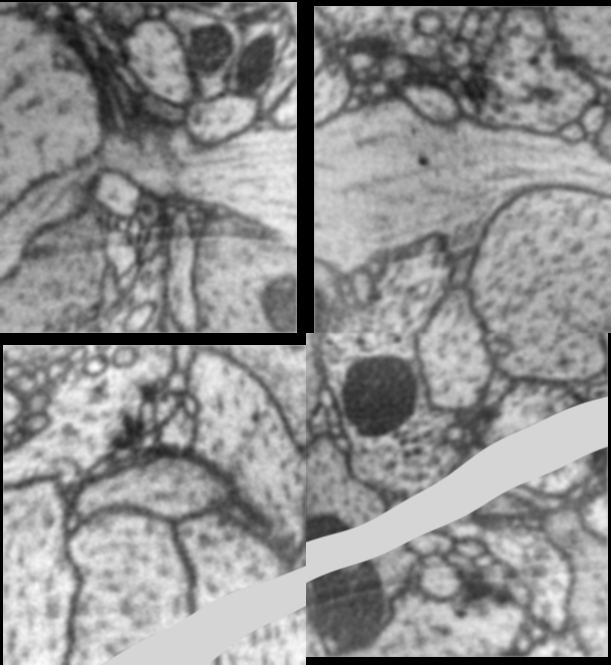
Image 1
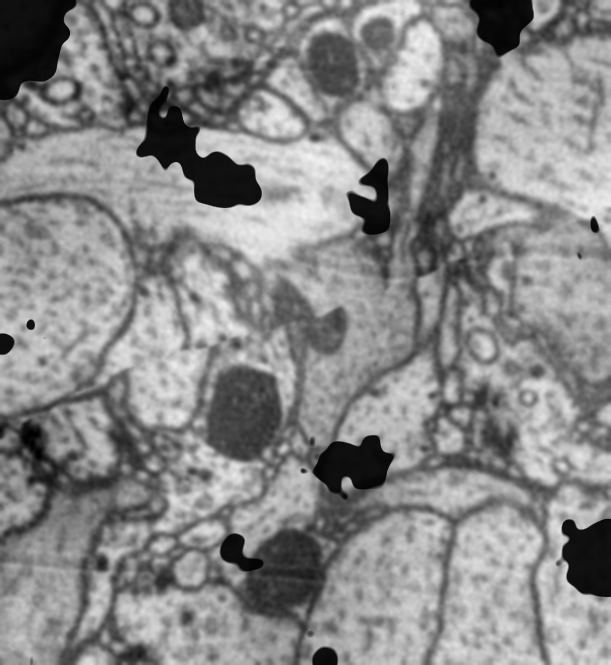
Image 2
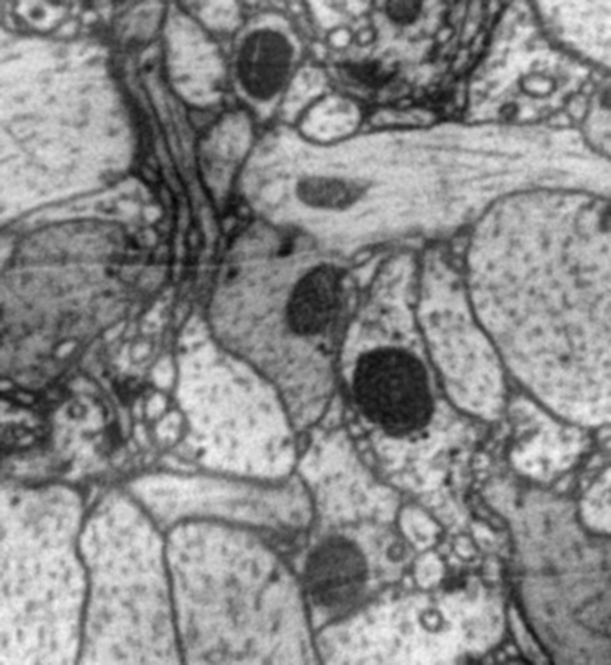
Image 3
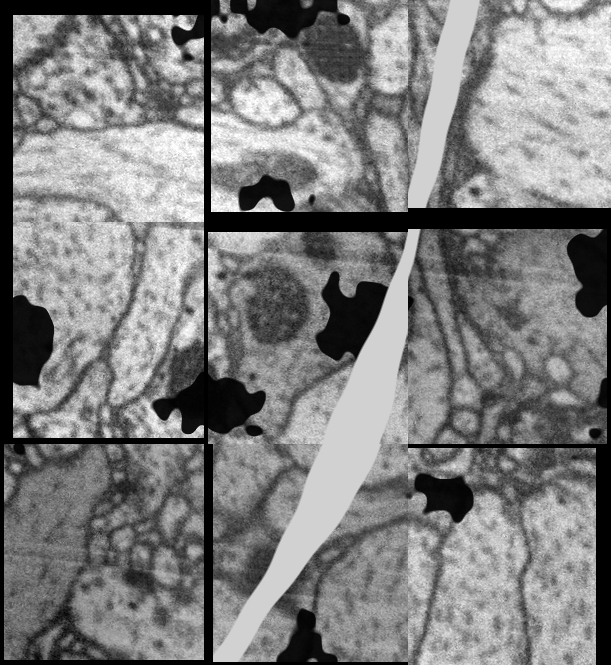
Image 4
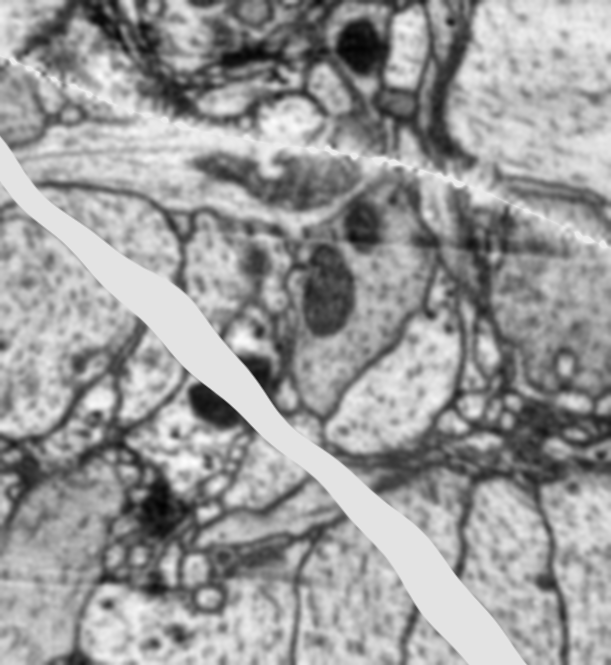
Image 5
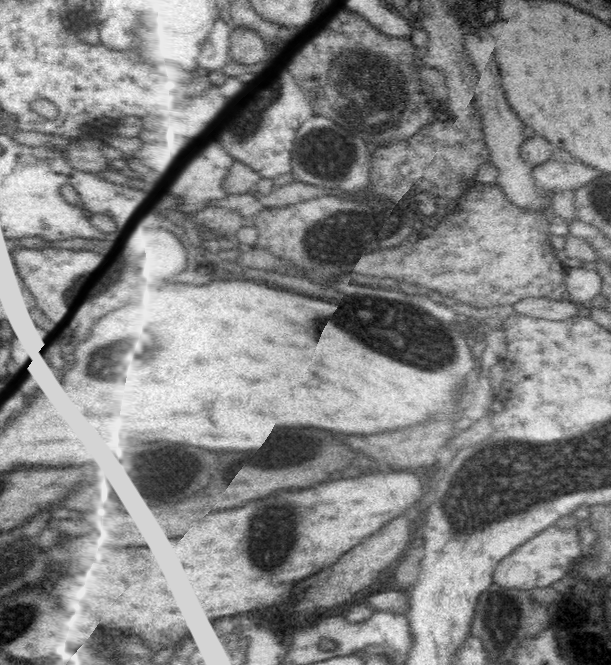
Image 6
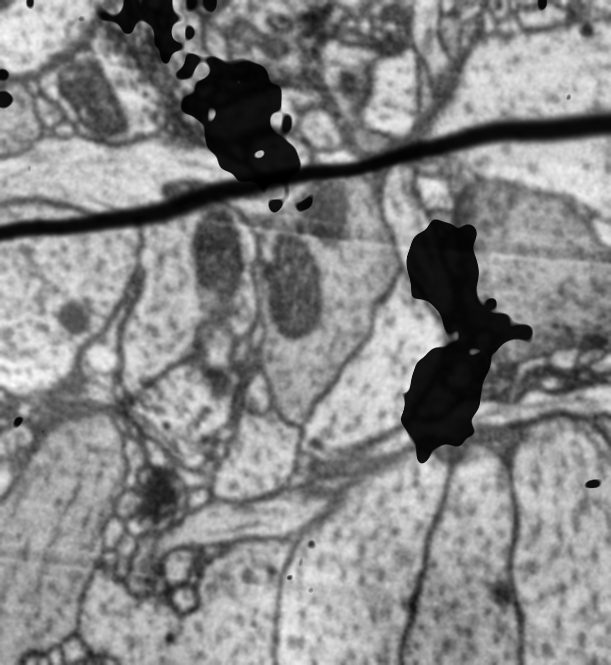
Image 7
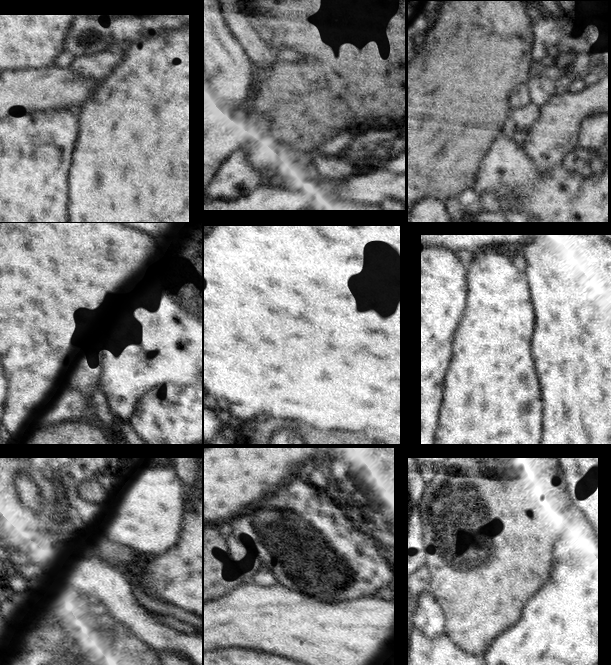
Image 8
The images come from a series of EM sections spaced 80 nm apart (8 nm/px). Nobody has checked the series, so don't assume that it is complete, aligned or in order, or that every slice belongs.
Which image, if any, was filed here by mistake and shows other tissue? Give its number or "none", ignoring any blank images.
6

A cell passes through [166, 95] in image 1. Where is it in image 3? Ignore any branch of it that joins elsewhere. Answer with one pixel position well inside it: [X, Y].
[195, 73]

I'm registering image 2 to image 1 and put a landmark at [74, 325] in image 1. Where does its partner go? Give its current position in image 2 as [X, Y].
[550, 333]

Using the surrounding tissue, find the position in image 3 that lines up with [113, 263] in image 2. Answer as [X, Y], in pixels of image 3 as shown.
[484, 259]

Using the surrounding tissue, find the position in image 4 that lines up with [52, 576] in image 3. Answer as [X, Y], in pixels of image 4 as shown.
[556, 589]

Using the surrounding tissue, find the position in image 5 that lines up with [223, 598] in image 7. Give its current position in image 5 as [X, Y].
[249, 595]

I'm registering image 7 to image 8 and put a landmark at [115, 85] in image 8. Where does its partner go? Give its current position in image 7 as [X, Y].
[328, 511]

